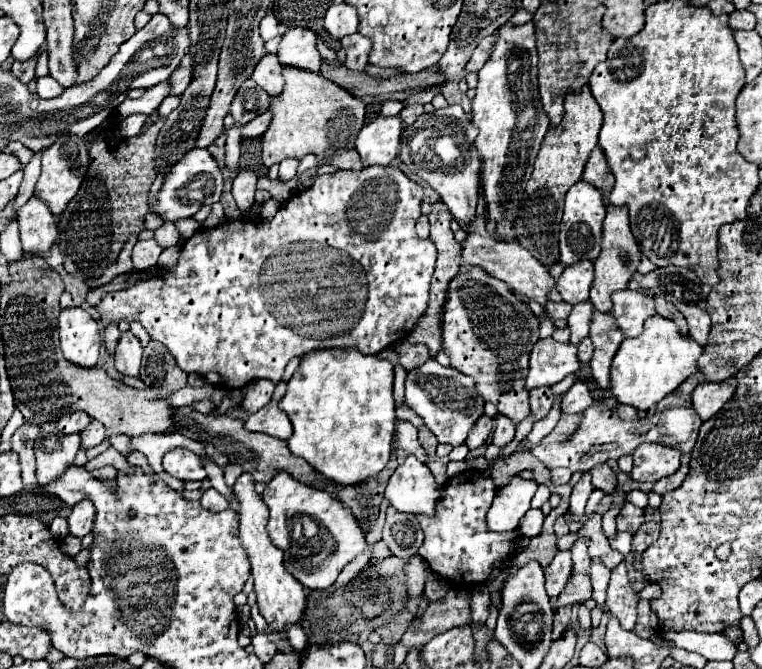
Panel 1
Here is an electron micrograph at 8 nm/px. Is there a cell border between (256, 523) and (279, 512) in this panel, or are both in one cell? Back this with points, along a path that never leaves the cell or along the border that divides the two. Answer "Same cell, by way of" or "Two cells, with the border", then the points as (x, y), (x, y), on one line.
Two cells, with the border (262, 496), (264, 503), (266, 503), (269, 509), (267, 534), (270, 536), (272, 543), (284, 552), (286, 569), (305, 588)

